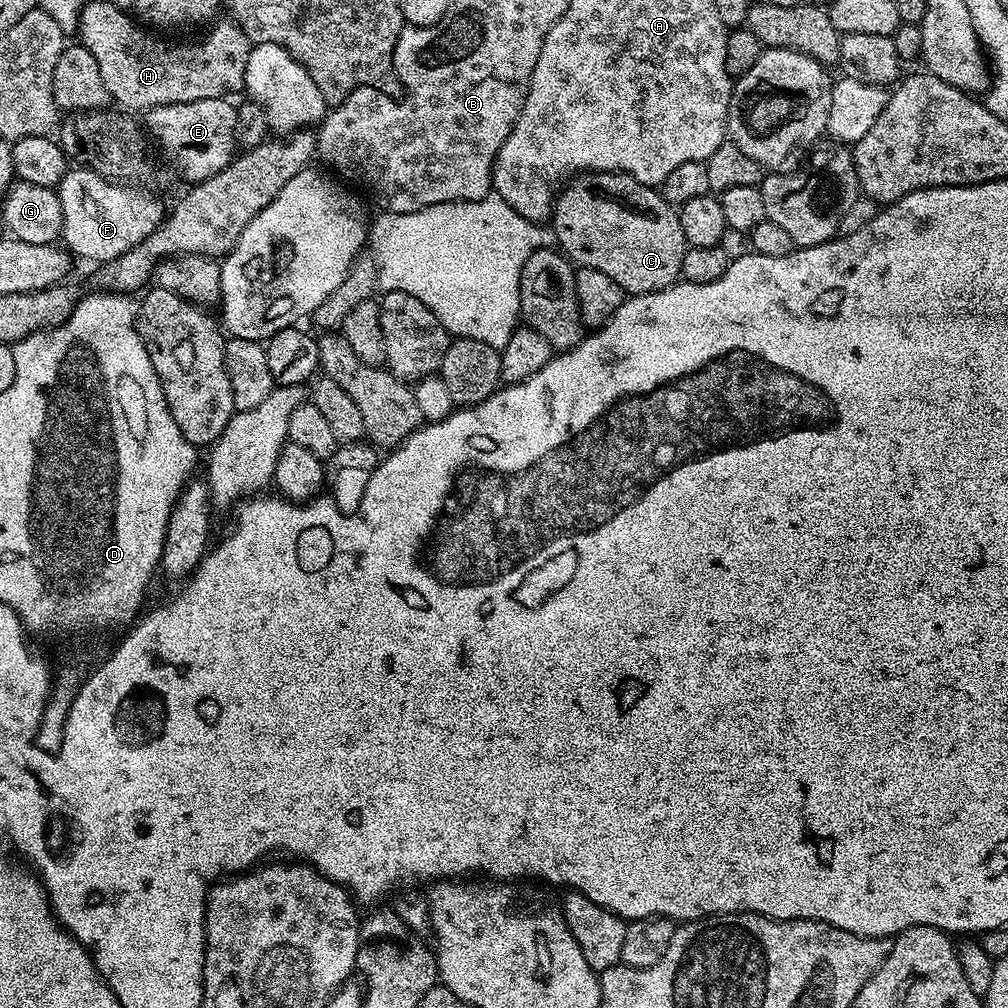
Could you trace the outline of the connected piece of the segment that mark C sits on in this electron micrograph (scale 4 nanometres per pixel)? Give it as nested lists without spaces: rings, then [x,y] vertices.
[[[581,172],[573,175],[557,191],[550,227],[559,251],[573,265],[602,270],[602,274],[614,278],[625,293],[661,292],[681,279],[682,258],[689,247],[682,234],[679,211],[668,204],[653,185],[638,182],[625,172]]]

